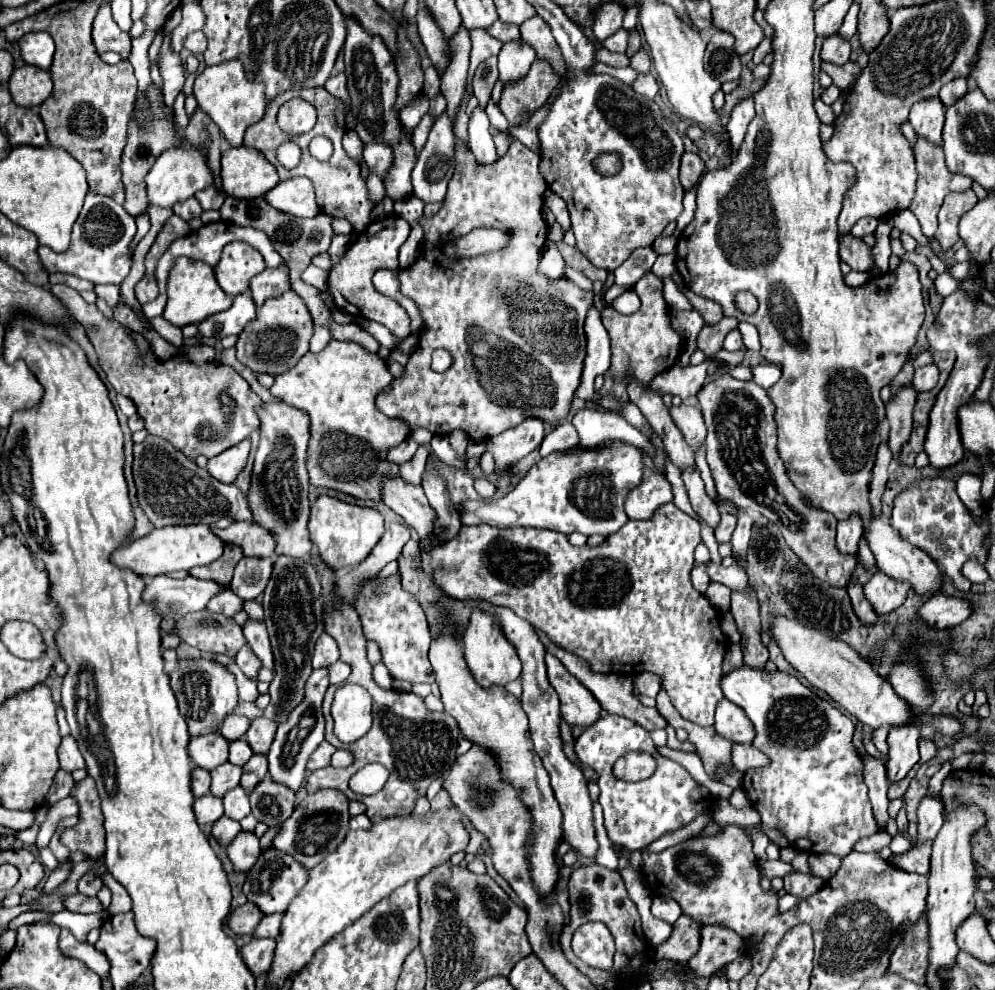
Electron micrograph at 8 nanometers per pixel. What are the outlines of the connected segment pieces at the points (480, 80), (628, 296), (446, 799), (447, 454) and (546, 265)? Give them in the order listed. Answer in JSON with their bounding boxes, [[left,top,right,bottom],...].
[[474,58,498,106],[614,288,640,314],[430,790,452,812],[431,436,466,471],[540,242,564,278]]

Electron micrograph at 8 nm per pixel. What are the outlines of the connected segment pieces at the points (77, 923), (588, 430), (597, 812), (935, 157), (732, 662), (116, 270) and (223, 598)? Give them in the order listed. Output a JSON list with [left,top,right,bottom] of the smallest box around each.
[[40,910,108,940],[572,408,655,459],[593,802,619,870],[910,138,972,238],[724,644,742,674],[38,192,136,284],[208,588,242,616]]

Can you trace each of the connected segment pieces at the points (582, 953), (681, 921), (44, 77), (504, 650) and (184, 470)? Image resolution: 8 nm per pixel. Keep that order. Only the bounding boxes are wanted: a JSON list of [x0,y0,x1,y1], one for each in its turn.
[[572,922,614,970],[654,916,700,964],[8,64,52,108],[462,610,522,688],[132,436,254,528]]

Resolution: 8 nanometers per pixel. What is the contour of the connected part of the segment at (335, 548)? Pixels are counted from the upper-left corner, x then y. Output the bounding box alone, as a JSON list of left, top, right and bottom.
[308,494,384,570]

